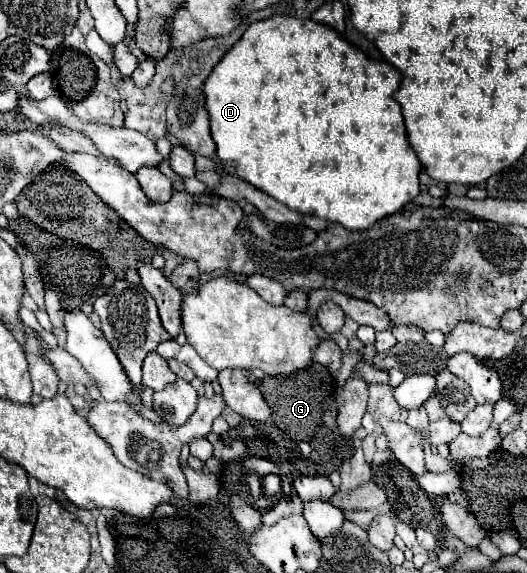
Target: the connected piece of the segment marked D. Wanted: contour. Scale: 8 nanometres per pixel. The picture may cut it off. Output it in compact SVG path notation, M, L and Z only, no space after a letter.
M272 16L260 22L254 22L248 26L242 38L232 46L232 50L226 52L226 56L214 66L212 74L208 76L204 84L212 138L216 142L216 154L226 164L234 164L236 174L240 174L240 178L244 178L246 182L252 182L252 186L256 186L258 190L264 190L266 194L286 204L288 208L300 214L310 214L310 216L318 216L330 222L338 222L348 230L366 230L368 226L376 224L380 218L400 212L420 192L418 174L422 170L422 164L408 142L402 108L392 96L400 88L400 82L402 82L402 74L392 64L370 60L362 50L358 50L356 46L340 38L340 34L332 30L330 26L326 28L324 24L318 24L310 18L302 20L302 18L292 18L292 16Z

